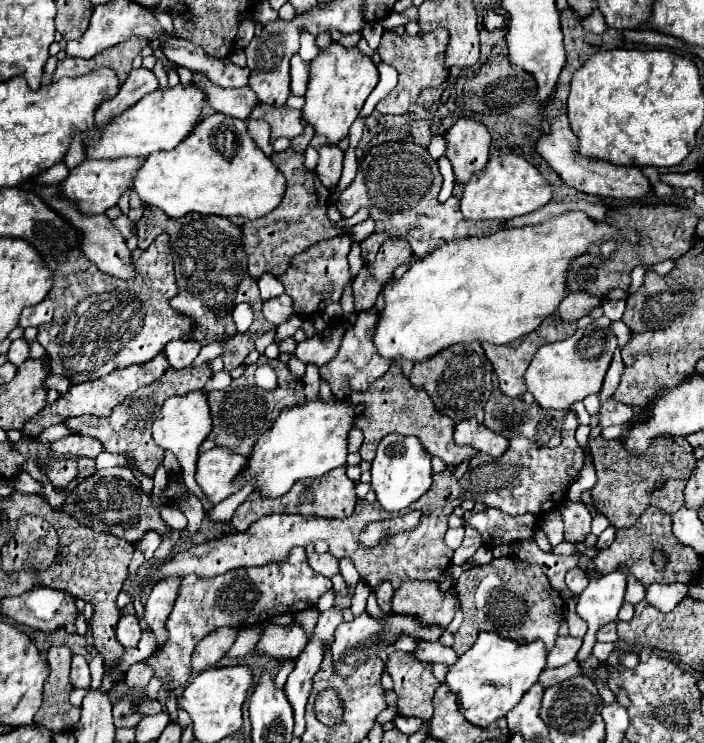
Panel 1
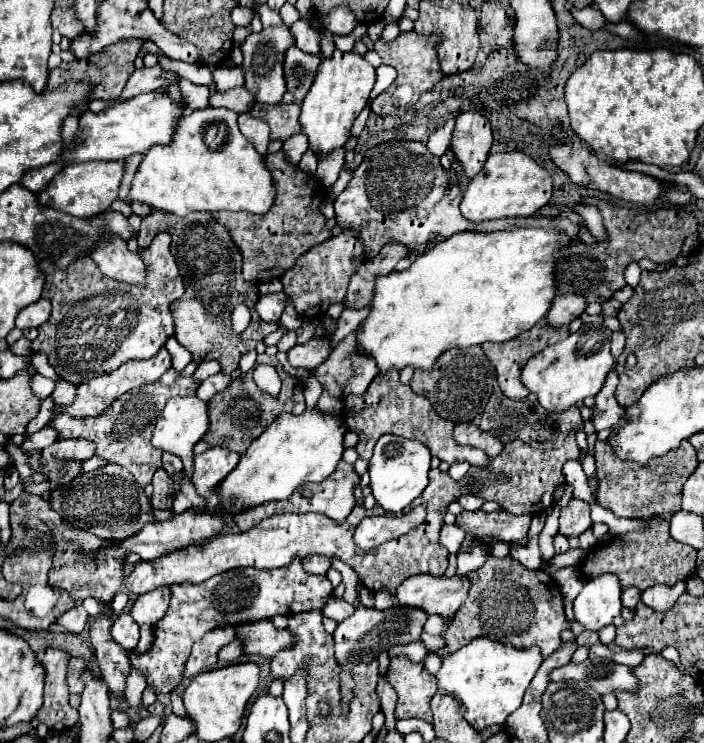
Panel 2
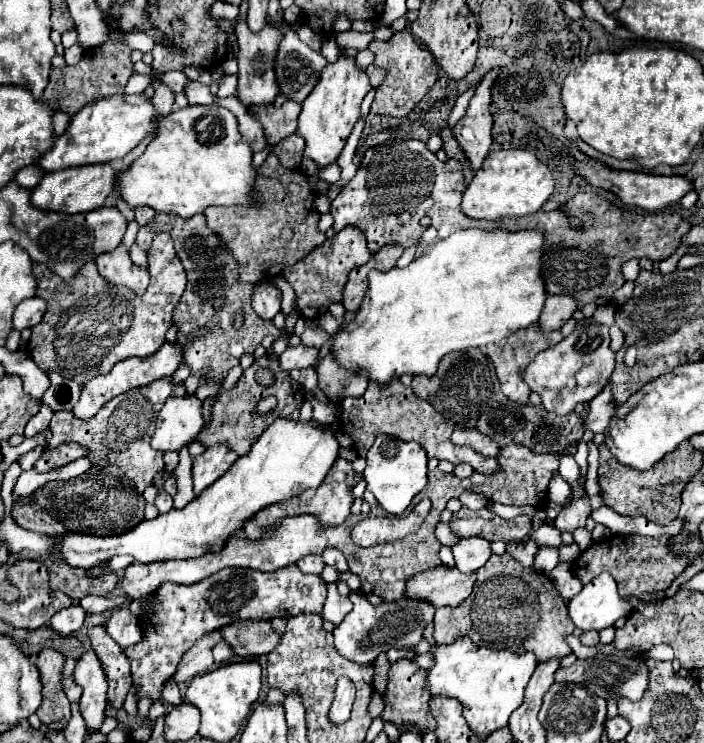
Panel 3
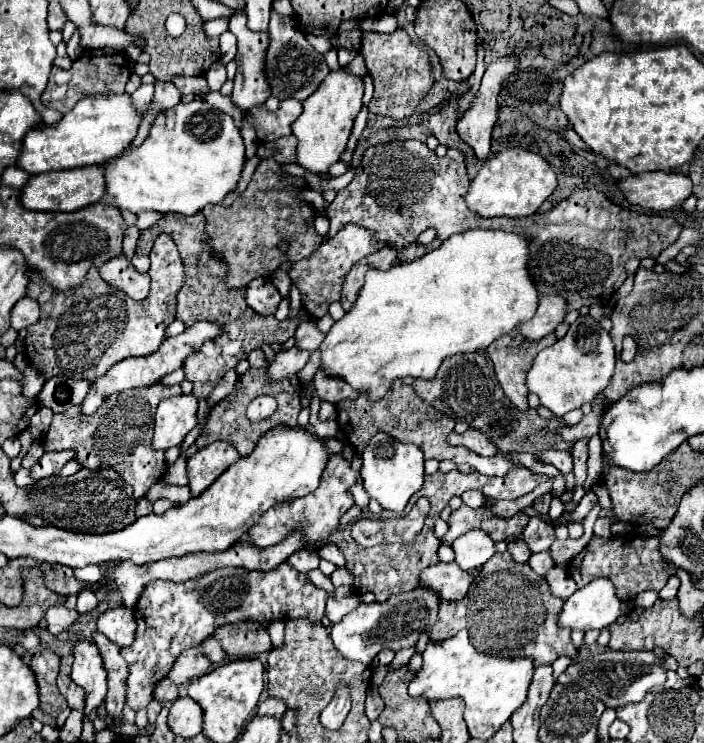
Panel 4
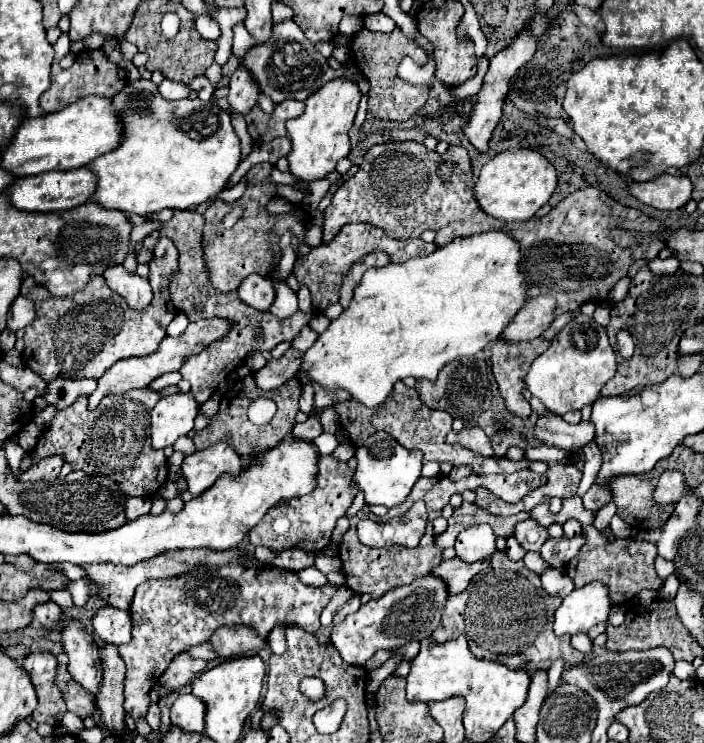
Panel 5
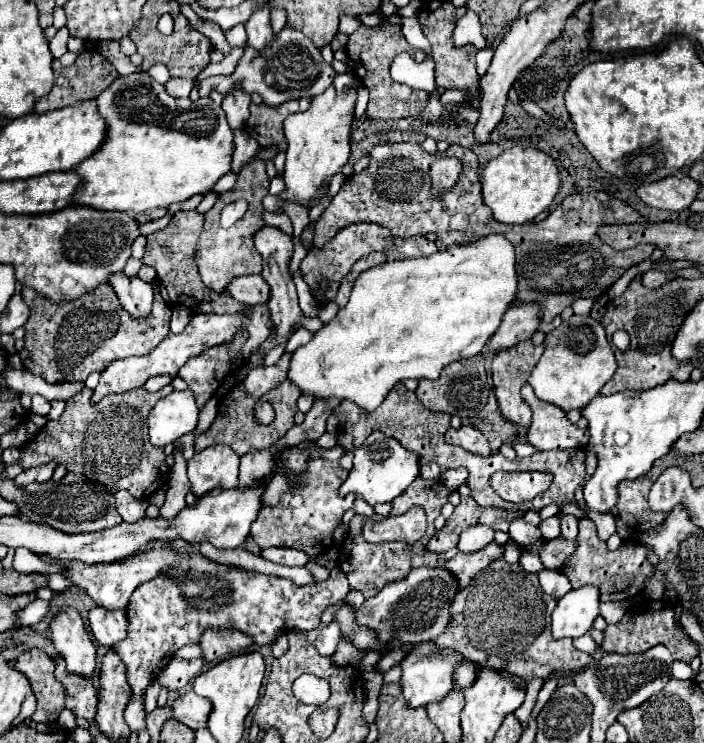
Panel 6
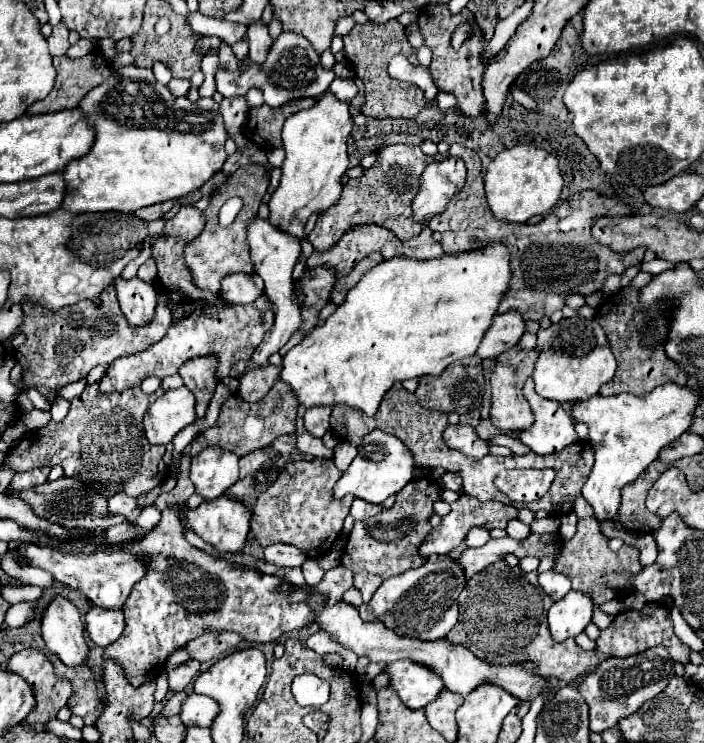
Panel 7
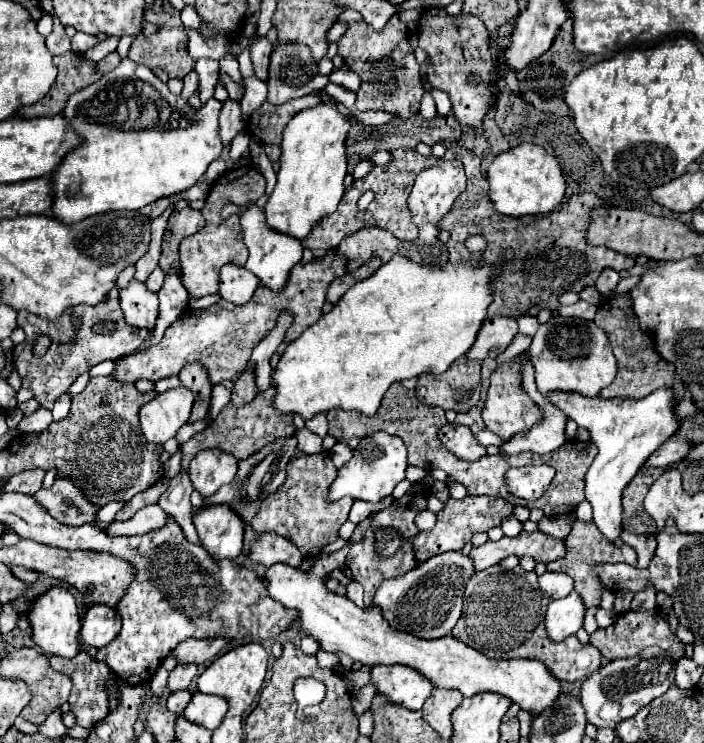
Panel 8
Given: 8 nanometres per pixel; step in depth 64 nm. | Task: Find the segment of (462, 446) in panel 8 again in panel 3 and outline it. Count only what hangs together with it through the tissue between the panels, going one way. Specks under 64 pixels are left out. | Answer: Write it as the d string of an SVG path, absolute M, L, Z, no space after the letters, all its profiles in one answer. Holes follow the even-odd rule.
M456 428L450 436L452 444L460 444L460 446L470 446L474 448L476 452L480 452L482 456L498 456L500 448L494 440L490 440L488 436L484 436L482 432L476 432L476 428L468 428L468 430L462 430L462 428Z

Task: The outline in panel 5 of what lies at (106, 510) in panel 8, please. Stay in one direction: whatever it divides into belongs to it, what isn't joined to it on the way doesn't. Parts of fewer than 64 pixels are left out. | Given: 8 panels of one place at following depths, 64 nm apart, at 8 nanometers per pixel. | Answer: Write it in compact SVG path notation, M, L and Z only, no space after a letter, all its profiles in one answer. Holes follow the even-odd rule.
M124 496L124 514L126 520L136 520L142 514L148 514L152 502L148 498L132 498L132 496Z

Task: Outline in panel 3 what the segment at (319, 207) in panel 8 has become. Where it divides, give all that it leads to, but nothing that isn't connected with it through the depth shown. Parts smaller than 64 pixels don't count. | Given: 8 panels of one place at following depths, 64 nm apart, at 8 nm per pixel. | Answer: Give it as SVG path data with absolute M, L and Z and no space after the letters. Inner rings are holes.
M340 56L338 62L328 64L324 68L324 76L320 76L320 82L316 84L316 88L302 102L302 112L298 116L296 132L306 140L304 158L314 160L318 168L324 168L336 162L336 158L340 156L346 144L346 138L350 136L356 120L360 118L360 104L368 90L370 90L370 80L366 72L354 66L352 58Z

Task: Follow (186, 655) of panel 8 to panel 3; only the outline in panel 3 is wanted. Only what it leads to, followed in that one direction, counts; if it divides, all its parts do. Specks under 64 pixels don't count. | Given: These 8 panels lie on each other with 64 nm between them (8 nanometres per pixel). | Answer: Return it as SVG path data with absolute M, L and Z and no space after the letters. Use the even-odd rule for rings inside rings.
M240 620L220 628L220 634L232 648L232 652L244 660L272 652L280 642L280 636L264 620Z

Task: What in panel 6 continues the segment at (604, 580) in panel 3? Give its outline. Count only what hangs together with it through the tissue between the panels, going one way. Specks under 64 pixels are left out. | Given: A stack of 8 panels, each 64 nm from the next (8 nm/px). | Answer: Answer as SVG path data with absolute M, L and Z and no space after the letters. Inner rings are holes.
M592 586L570 590L552 610L554 638L578 638L588 632L594 618L600 614L598 592Z

